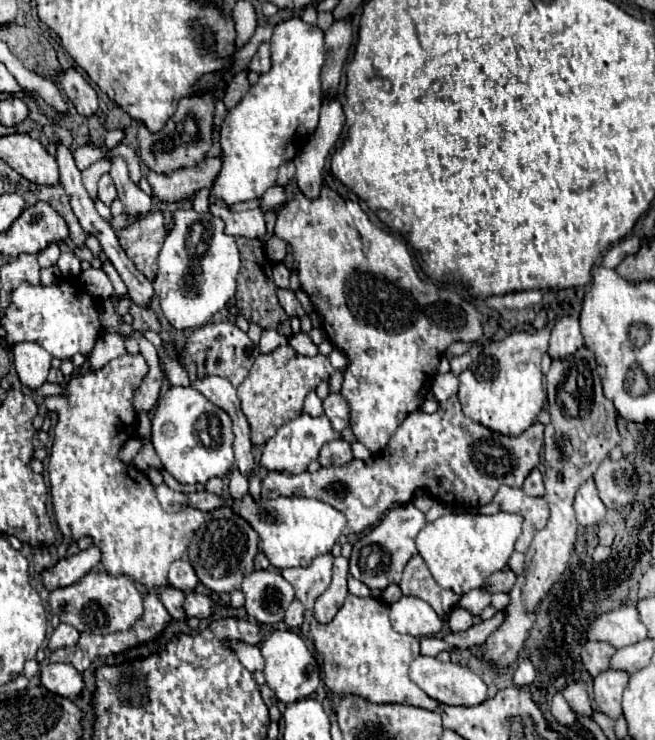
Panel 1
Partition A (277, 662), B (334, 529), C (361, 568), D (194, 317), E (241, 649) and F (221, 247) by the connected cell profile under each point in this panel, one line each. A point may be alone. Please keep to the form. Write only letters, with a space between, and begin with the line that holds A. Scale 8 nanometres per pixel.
A
B
C
D F
E

